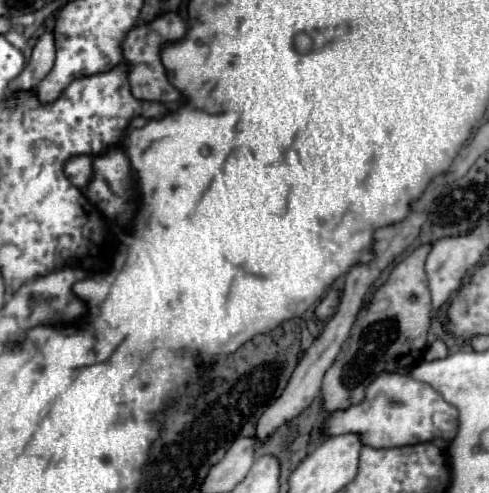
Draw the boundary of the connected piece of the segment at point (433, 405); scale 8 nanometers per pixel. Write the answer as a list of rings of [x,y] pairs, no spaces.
[[[381,372],[381,376],[377,376],[365,390],[365,400],[361,404],[331,412],[327,416],[323,424],[323,434],[341,436],[341,434],[353,432],[361,436],[363,446],[395,448],[395,446],[427,442],[431,438],[445,440],[445,434],[447,434],[445,420],[447,418],[457,420],[457,410],[451,404],[447,404],[435,388],[411,378],[409,374]]]

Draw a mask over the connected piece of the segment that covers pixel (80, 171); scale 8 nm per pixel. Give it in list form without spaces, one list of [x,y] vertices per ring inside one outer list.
[[[75,156],[65,164],[65,174],[67,178],[79,188],[83,190],[91,176],[93,176],[93,158],[91,156]]]

